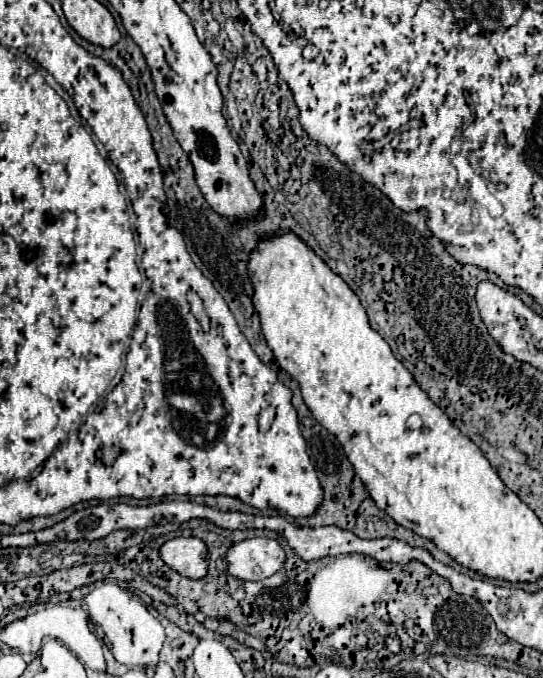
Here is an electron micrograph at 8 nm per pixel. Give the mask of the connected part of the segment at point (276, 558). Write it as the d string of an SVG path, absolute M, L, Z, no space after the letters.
M254 537L232 545L226 561L230 573L238 579L260 581L284 569L286 551L276 539Z

